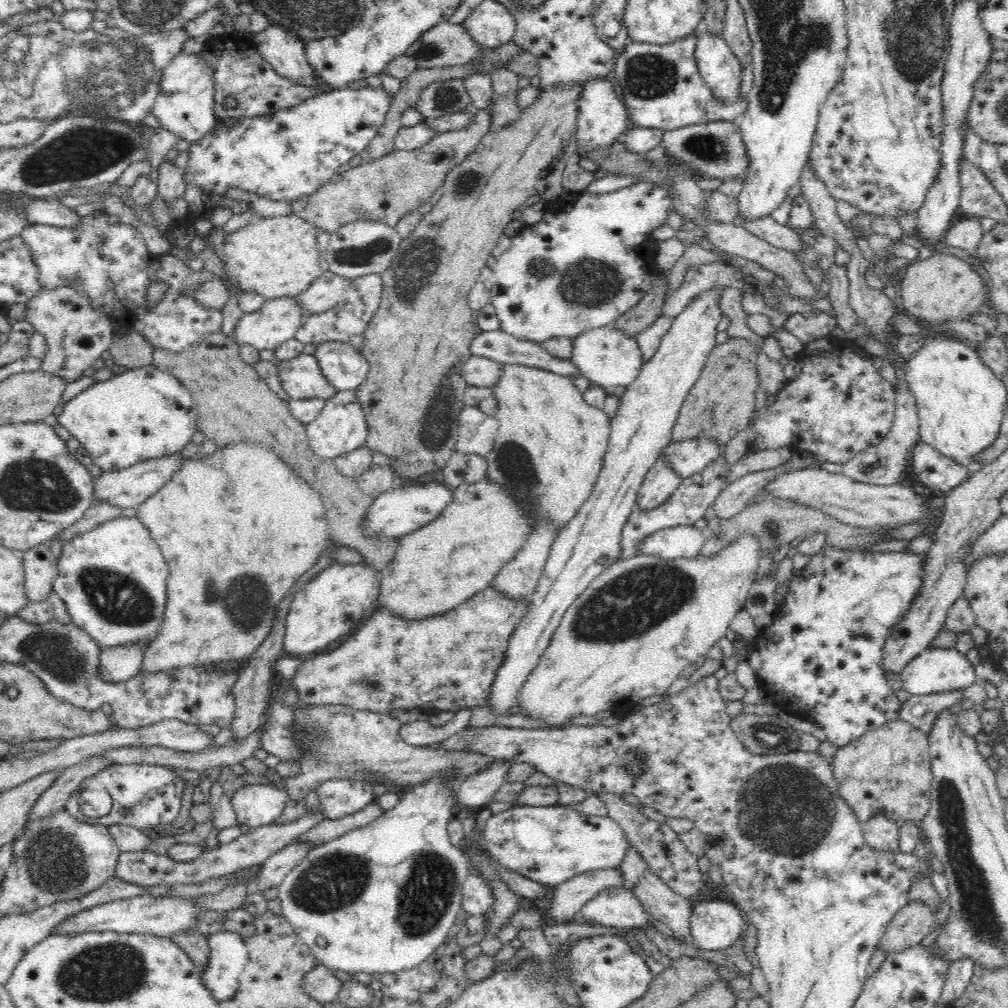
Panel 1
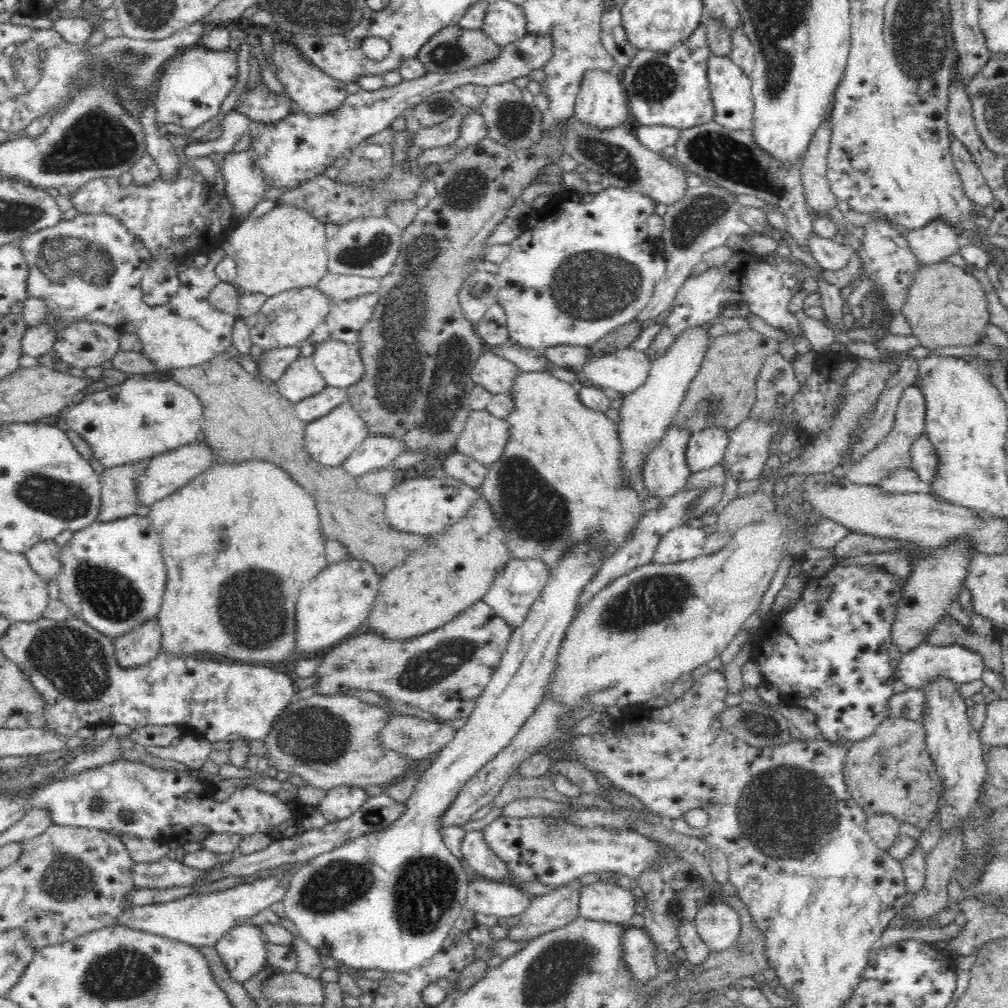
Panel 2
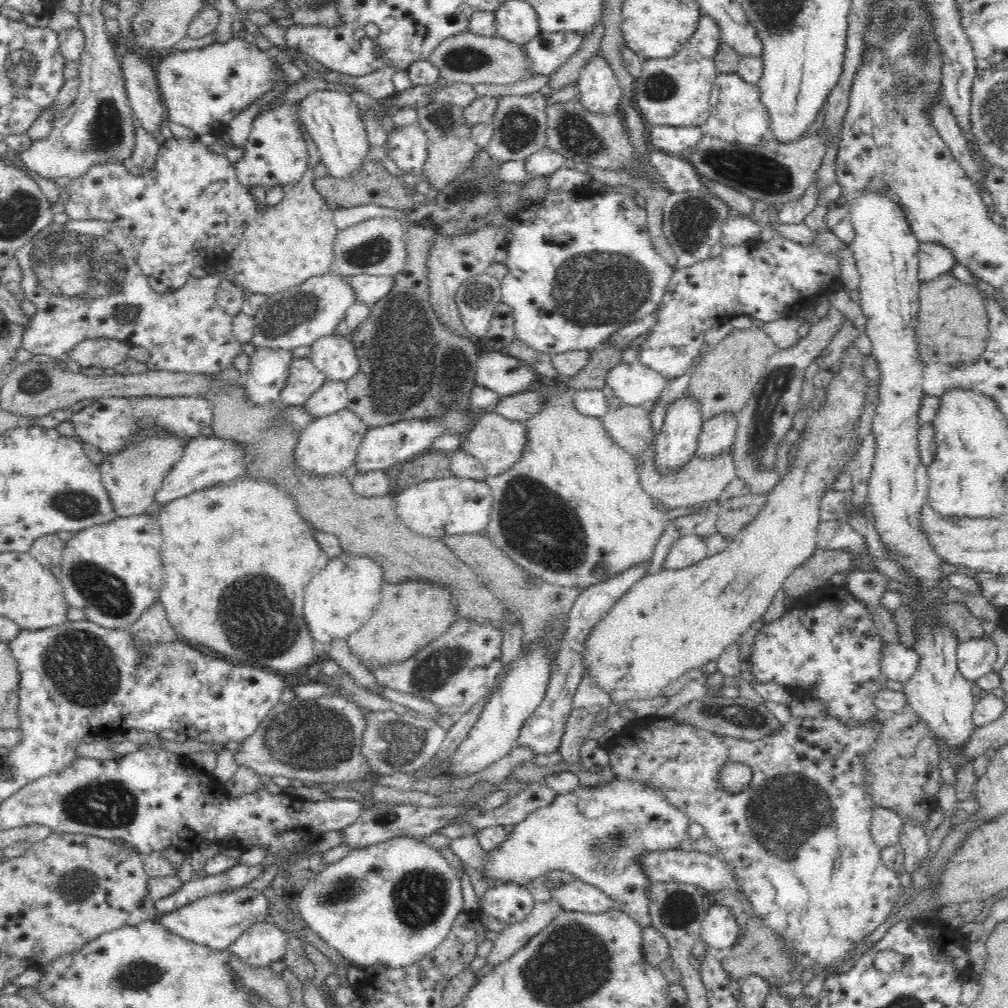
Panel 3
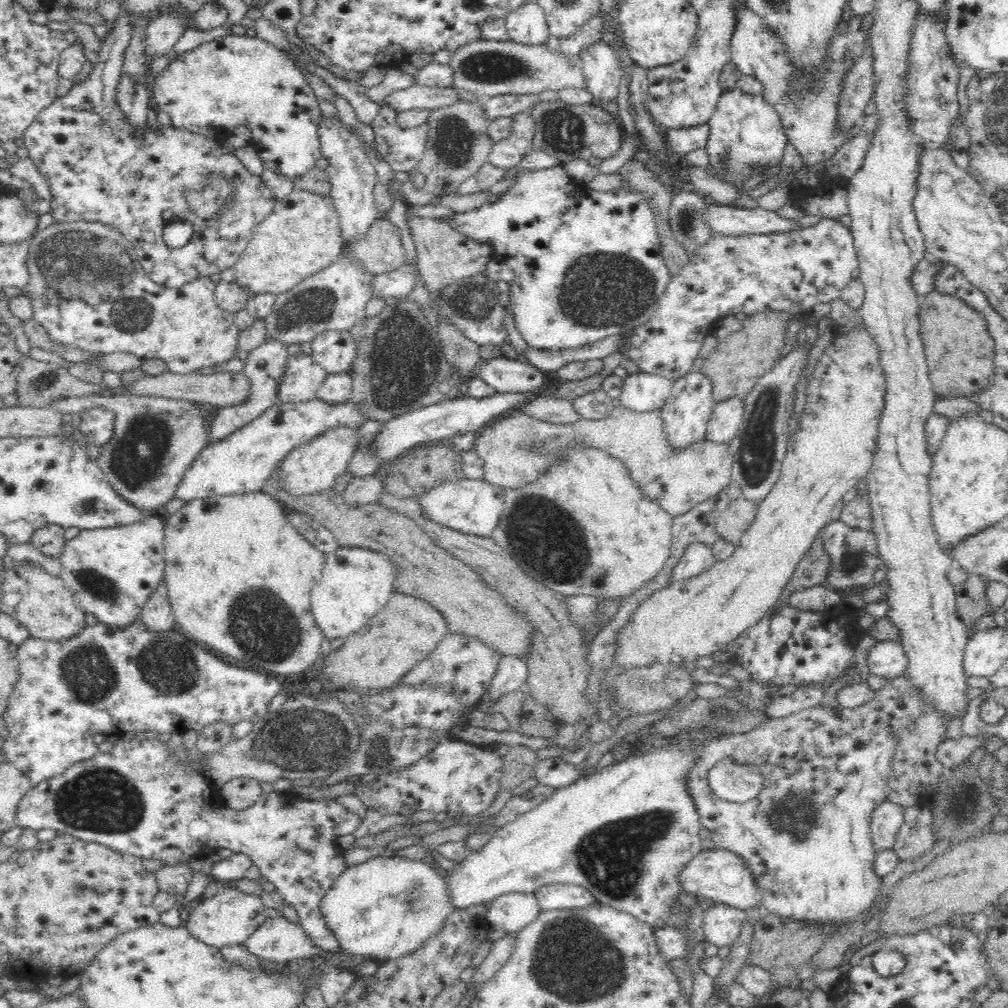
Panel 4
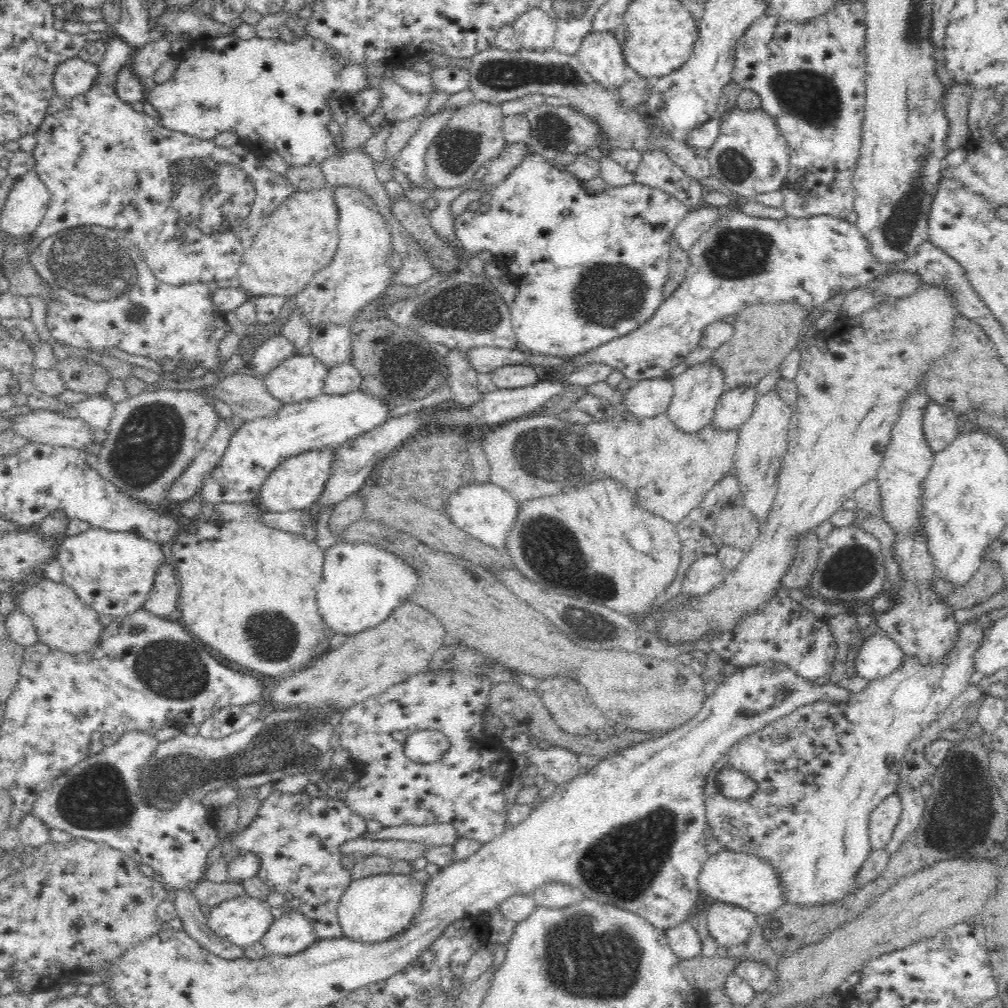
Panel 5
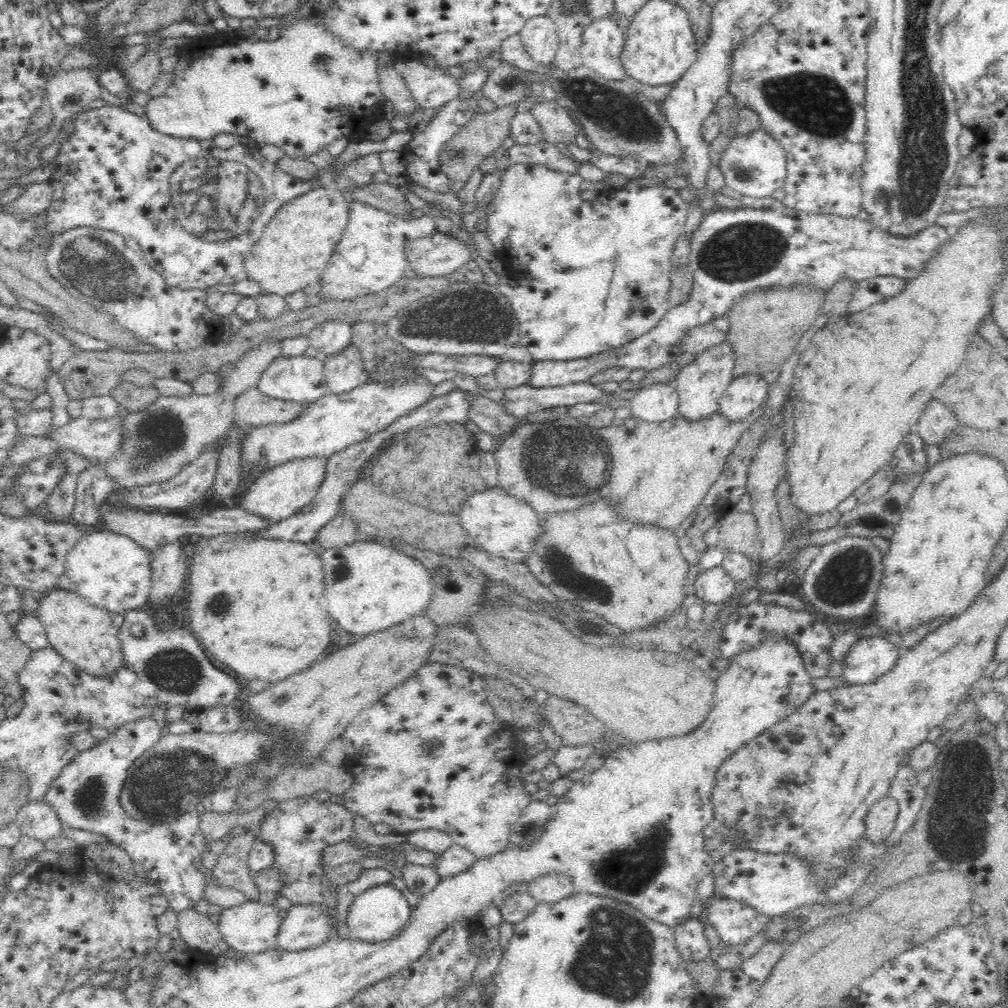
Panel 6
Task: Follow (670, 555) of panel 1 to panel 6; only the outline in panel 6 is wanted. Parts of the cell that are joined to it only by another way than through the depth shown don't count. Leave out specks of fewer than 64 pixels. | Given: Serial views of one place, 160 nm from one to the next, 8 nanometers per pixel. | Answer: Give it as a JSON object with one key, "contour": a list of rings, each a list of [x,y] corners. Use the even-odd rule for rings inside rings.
{"contour":[[[721,565],[711,570],[703,570],[695,583],[695,596],[704,603],[724,603],[739,589],[737,584]]]}

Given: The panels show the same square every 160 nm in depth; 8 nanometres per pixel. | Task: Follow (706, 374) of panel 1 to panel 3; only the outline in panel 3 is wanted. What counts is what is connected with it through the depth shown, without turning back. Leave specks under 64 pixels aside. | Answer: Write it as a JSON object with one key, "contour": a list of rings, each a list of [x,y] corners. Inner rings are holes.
{"contour":[[[756,325],[742,330],[734,329],[722,342],[706,347],[702,360],[692,372],[691,381],[685,390],[698,401],[702,420],[712,419],[720,413],[732,413],[737,416],[752,396],[756,383],[766,370],[768,359],[779,349],[770,335]]]}

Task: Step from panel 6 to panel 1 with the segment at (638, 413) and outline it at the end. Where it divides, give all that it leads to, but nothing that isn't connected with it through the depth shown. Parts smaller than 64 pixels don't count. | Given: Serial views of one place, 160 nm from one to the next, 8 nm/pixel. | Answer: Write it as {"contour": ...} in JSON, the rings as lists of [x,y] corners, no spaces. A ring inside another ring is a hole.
{"contour":[[[612,323],[609,326],[602,326],[602,328],[586,330],[578,336],[574,336],[572,341],[574,341],[574,350],[572,350],[571,361],[591,384],[609,390],[615,386],[627,387],[639,376],[644,361],[642,361],[642,351],[637,339],[628,336],[619,328],[614,328]]]}

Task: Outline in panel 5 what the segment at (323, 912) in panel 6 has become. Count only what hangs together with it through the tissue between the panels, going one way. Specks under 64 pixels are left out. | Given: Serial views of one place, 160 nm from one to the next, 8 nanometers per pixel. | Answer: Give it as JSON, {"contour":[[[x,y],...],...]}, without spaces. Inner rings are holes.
{"contour":[[[292,909],[273,920],[260,943],[268,953],[291,955],[306,950],[317,941],[314,925],[304,914]]]}

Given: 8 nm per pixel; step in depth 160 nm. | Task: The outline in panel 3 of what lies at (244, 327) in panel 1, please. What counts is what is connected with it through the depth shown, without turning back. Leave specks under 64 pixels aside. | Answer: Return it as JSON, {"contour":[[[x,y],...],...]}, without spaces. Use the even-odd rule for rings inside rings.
{"contour":[[[340,273],[315,276],[294,288],[270,295],[254,316],[255,333],[251,343],[257,347],[292,351],[298,346],[312,346],[319,338],[334,334],[340,320],[357,301],[352,286]]]}

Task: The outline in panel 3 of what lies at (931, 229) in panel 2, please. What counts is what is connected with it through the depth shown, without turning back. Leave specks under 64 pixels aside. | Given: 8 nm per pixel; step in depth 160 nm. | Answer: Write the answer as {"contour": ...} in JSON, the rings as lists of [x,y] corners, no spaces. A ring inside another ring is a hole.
{"contour":[[[921,243],[918,248],[918,280],[928,282],[946,274],[957,263],[948,247],[936,243]]]}

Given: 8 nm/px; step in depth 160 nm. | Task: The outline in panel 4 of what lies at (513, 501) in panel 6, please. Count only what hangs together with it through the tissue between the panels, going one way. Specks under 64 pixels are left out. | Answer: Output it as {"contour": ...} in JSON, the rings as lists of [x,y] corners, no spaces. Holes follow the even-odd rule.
{"contour":[[[464,477],[464,480],[446,482],[444,486],[436,486],[434,490],[430,490],[430,494],[424,494],[420,502],[428,518],[438,524],[460,530],[464,534],[491,537],[492,532],[498,526],[498,520],[504,508],[504,489],[491,485],[485,479],[472,480]]]}

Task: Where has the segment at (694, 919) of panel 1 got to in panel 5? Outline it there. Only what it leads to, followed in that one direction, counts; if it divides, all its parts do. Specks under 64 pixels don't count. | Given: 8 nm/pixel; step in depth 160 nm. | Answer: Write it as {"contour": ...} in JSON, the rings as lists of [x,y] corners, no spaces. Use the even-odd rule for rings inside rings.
{"contour":[[[716,902],[710,910],[702,911],[707,920],[707,930],[715,944],[728,948],[746,943],[759,917],[736,905]]]}

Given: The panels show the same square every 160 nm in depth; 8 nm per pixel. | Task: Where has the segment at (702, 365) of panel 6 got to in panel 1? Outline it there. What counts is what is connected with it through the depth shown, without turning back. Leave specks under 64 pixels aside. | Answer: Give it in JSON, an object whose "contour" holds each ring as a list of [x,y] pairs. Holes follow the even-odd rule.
{"contour":[[[662,452],[647,472],[637,494],[636,504],[644,511],[652,510],[668,500],[682,481],[683,478],[672,469],[666,455]]]}

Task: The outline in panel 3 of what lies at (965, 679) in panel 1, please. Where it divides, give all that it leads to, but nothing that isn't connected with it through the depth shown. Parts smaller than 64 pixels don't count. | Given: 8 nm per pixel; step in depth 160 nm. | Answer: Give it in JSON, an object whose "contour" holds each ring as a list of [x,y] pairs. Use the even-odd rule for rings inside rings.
{"contour":[[[991,636],[970,638],[957,649],[958,670],[972,684],[994,670],[997,658],[998,650]],[[886,644],[882,648],[881,669],[889,680],[906,682],[915,672],[920,655],[912,648],[900,644]]]}

